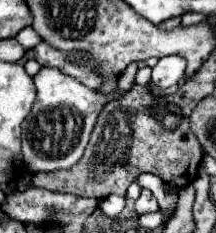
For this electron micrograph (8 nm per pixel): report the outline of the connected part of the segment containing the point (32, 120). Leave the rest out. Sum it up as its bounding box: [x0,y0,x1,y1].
[21,67,121,173]

